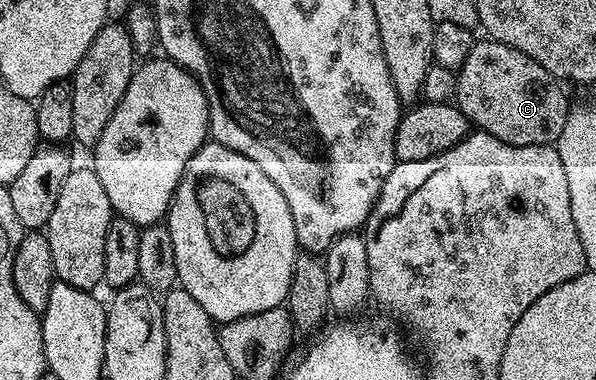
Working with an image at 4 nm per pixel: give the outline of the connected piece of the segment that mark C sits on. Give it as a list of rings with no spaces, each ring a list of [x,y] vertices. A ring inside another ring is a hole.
[[[482,39],[474,43],[467,62],[456,69],[457,108],[480,131],[511,146],[556,145],[571,107],[559,80],[527,54],[503,42]]]

